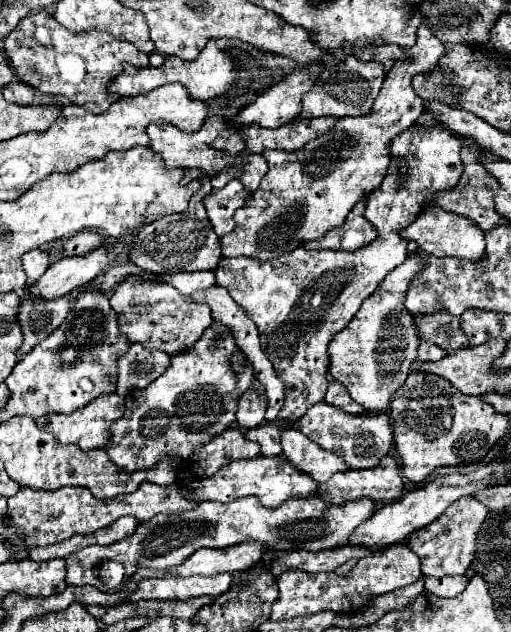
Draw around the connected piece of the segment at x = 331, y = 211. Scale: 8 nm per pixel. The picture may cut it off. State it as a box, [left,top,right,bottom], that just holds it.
[220,25,444,261]

